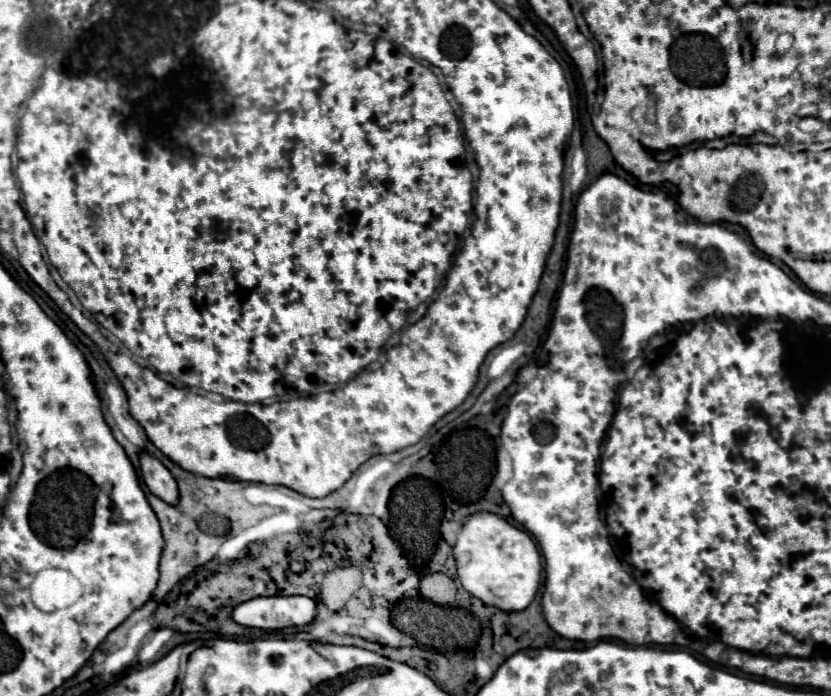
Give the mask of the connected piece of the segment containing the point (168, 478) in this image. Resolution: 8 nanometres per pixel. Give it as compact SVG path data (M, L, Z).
M140 453L140 473L146 487L166 503L178 503L178 487L170 471L150 453Z

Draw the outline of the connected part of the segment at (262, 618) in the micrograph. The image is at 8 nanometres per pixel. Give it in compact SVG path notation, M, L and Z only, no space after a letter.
M256 597L232 609L232 619L244 627L302 627L314 619L316 601L308 597Z

